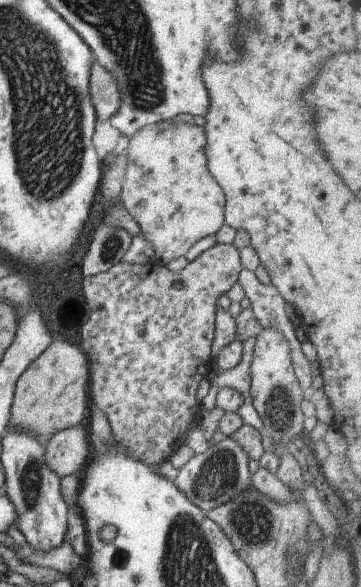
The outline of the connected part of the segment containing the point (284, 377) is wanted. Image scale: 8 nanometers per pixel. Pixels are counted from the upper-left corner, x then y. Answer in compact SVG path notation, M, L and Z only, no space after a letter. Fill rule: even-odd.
M267 328L267 330L262 330L261 334L257 336L257 342L255 344L253 352L253 361L250 366L250 397L251 401L253 396L255 396L255 408L259 414L263 414L263 404L267 402L267 398L277 390L285 390L293 404L299 406L301 400L303 400L303 393L298 381L298 377L295 374L292 356L292 348L289 348L289 342L285 340L285 336L275 330L275 328Z

